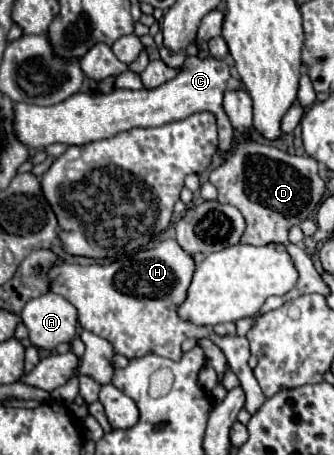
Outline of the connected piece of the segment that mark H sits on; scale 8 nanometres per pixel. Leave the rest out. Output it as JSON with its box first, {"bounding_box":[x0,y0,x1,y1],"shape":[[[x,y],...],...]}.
{"bounding_box":[50,239,264,413],"shape":[[[164,239],[152,249],[142,249],[130,259],[112,261],[108,265],[68,265],[60,263],[50,271],[50,291],[68,299],[78,311],[78,323],[82,329],[104,337],[112,343],[114,353],[128,359],[146,353],[156,353],[176,361],[180,357],[180,345],[184,339],[210,339],[226,355],[228,367],[236,373],[246,393],[246,409],[256,413],[256,407],[264,403],[264,395],[256,377],[248,365],[250,347],[248,339],[240,335],[216,335],[212,329],[182,321],[176,307],[186,299],[186,291],[192,281],[196,263],[174,239]]]}

